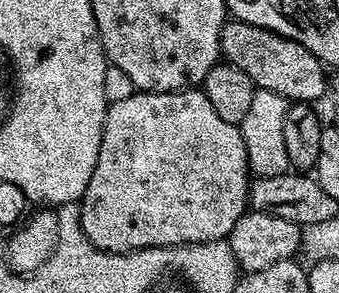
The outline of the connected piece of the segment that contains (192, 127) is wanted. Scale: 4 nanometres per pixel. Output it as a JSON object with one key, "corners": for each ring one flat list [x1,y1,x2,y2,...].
{"corners":[[203,88,173,93,138,91,130,99,113,101,108,106,98,163,94,175,90,175,90,187,78,202,82,231,94,247,107,253,223,241,249,208,249,184,248,152,240,127,226,123,214,112]]}

